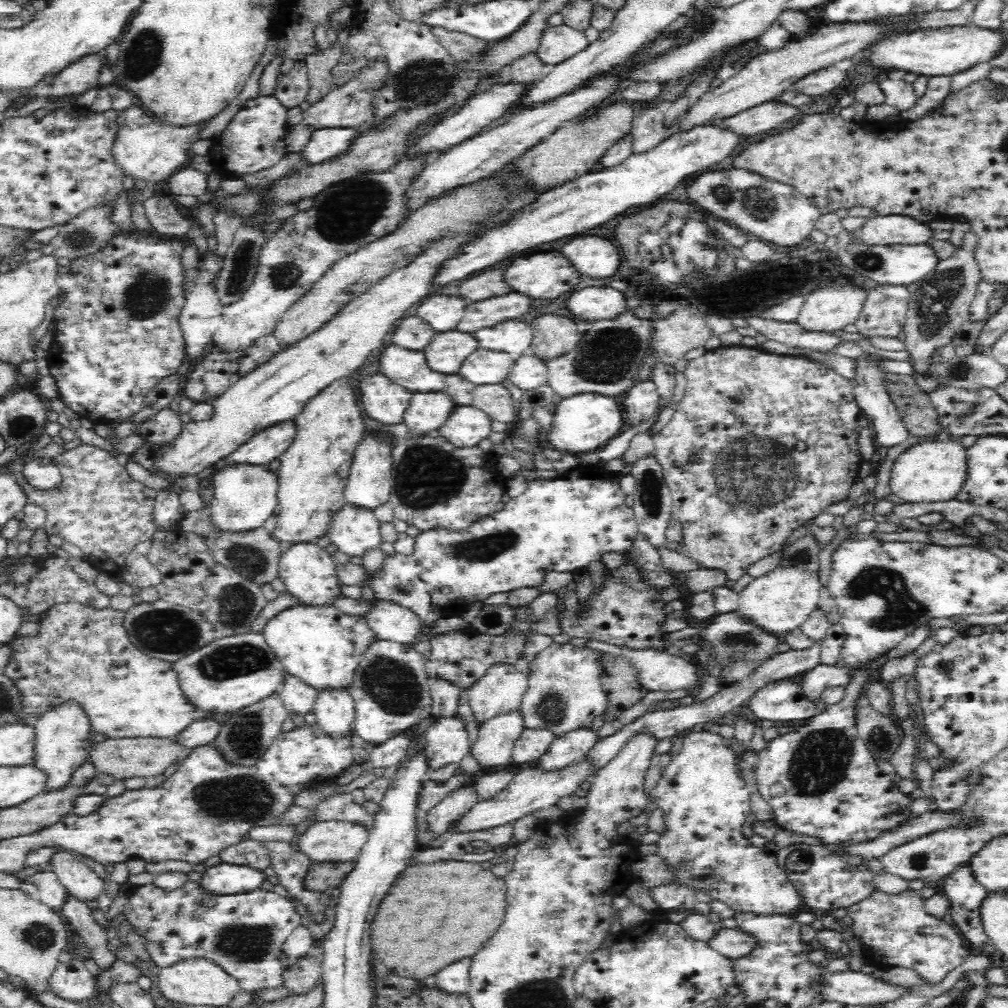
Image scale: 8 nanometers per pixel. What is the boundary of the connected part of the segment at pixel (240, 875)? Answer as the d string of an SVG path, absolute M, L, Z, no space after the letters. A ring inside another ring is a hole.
M220 862L202 872L198 886L216 896L242 894L260 887L265 878L262 871L251 866Z

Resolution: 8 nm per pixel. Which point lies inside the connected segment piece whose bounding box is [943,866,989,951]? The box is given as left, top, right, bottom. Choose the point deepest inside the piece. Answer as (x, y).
(965, 895)

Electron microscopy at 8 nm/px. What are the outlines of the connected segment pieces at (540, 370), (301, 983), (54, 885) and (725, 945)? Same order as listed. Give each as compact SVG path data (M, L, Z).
M520 355L515 358L507 378L522 392L534 390L542 384L547 384L547 366L544 361L534 356Z
M304 955L302 958L291 960L290 966L282 972L282 982L294 995L308 992L322 974L320 958Z
M24 866L18 871L22 872L20 876L17 876L21 881L27 881L37 886L37 897L44 904L57 911L66 904L67 898L70 897L69 892L55 873L42 872L29 876L28 868Z
M741 928L722 929L709 942L720 954L726 958L732 958L734 962L748 958L759 947L759 938L748 934Z

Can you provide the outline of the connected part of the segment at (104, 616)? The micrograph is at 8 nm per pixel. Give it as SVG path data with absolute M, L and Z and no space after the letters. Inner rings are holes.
M65 602L64 604L51 606L46 611L46 617L41 617L38 624L40 629L36 636L24 637L16 636L16 653L14 653L13 661L9 665L6 665L4 674L10 676L18 683L18 687L22 688L26 696L26 713L28 713L27 721L22 723L33 723L33 720L44 711L48 711L52 707L56 707L63 700L76 699L86 707L86 712L90 714L90 720L94 722L93 731L96 733L103 733L108 738L162 738L176 740L180 734L184 733L186 728L194 722L194 714L197 710L200 710L198 704L190 700L189 695L182 691L182 682L178 679L178 670L174 662L168 662L166 659L152 658L152 656L142 651L139 647L134 646L134 643L130 642L127 630L123 625L125 619L125 613L122 610L114 610L108 606L104 609L94 608L93 606L83 605L79 602Z

